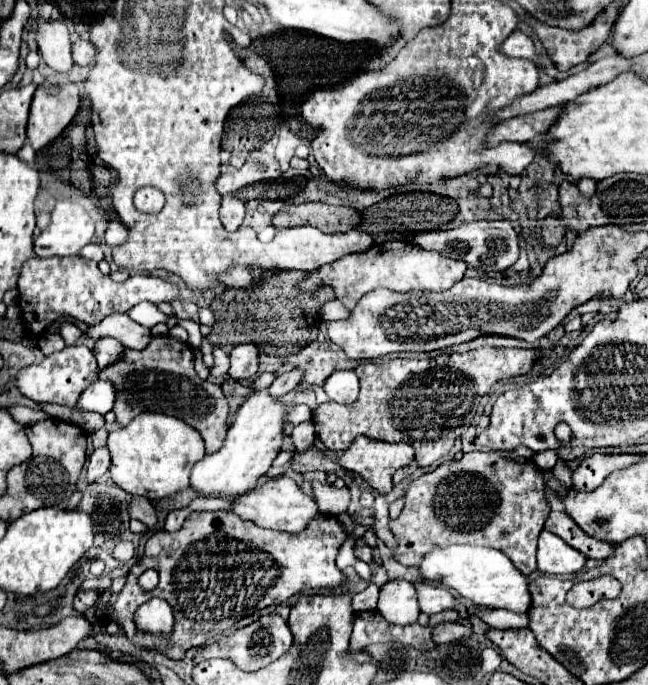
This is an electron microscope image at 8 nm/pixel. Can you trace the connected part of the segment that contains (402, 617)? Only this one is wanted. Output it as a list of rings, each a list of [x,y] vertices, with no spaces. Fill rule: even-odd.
[[[407,580],[385,582],[379,590],[377,610],[393,624],[417,622],[419,604],[413,584]]]

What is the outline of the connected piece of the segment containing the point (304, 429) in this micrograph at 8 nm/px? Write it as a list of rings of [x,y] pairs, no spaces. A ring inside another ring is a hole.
[[[313,422],[297,424],[295,430],[293,430],[293,434],[291,434],[291,440],[293,440],[293,444],[295,444],[295,448],[297,448],[299,454],[307,452],[307,450],[313,446],[313,442],[315,442],[315,428],[313,428]]]

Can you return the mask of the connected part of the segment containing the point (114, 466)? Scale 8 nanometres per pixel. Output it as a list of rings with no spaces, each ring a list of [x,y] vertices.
[[[139,414],[129,426],[109,434],[111,478],[133,496],[159,500],[189,488],[189,470],[205,456],[201,434],[167,414]]]

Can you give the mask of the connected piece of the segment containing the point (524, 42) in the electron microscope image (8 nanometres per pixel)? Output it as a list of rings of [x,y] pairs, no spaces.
[[[513,32],[513,34],[509,34],[509,38],[501,42],[499,50],[501,50],[505,56],[535,60],[535,48],[533,48],[533,42],[531,42],[523,32]]]

